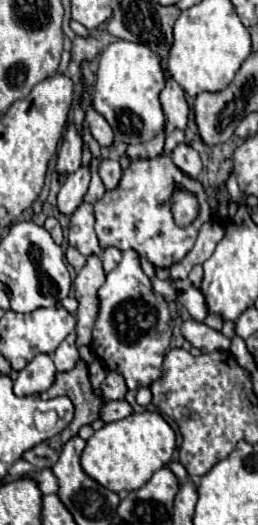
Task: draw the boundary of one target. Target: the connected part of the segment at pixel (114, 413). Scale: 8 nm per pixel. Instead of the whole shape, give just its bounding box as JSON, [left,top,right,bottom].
[101,400,133,423]

